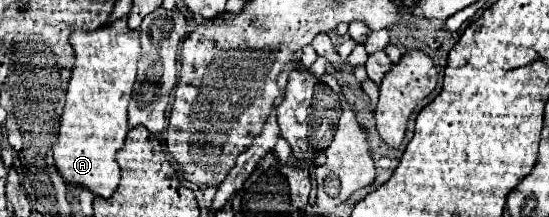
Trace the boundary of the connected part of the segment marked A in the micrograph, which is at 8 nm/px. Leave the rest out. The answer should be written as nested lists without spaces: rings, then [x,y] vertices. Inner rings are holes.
[[[127,18],[91,32],[71,34],[75,62],[67,86],[67,100],[59,122],[59,140],[53,158],[59,174],[69,186],[83,186],[95,196],[109,198],[119,186],[119,166],[115,152],[127,138],[127,104],[137,74],[139,32],[127,28]]]

